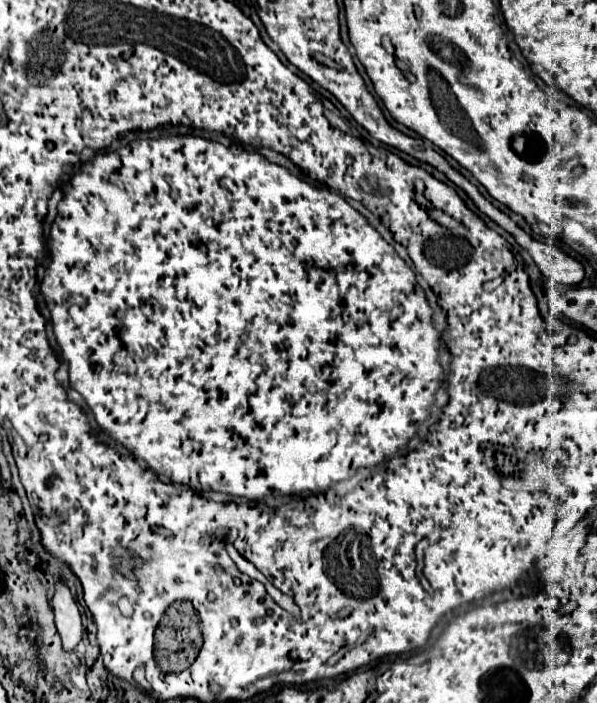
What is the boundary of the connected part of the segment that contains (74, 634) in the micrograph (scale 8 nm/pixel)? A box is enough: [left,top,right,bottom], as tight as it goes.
[51,578,83,650]

